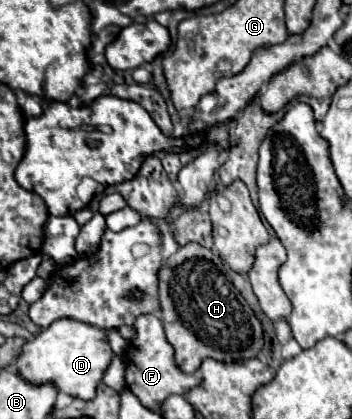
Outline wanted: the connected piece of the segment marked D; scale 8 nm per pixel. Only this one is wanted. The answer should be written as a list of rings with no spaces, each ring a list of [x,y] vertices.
[[[64,318],[62,322],[54,322],[22,346],[22,352],[16,358],[16,370],[28,384],[54,384],[58,390],[64,390],[74,398],[92,400],[112,356],[114,352],[106,342],[104,330]]]

